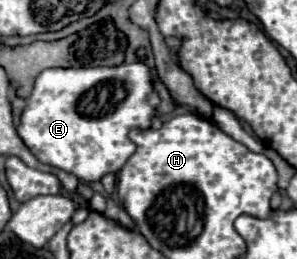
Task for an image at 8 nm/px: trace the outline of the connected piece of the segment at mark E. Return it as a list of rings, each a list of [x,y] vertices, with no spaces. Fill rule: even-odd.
[[[145,62],[89,68],[49,68],[37,76],[17,132],[39,162],[71,172],[79,180],[95,182],[109,172],[121,170],[129,154],[135,150],[133,142],[129,140],[129,132],[133,128],[147,130],[151,126],[151,118],[159,114],[159,102],[155,78]]]

